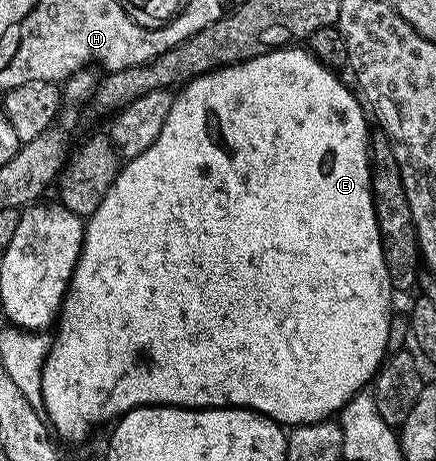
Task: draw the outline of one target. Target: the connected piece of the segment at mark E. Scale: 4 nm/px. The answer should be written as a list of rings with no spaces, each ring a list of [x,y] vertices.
[[[292,46],[292,47],[289,47],[289,48],[277,48],[277,49],[275,49],[275,51],[274,51],[274,52],[266,52],[266,54],[265,54],[265,55],[264,55],[264,56],[254,56],[254,57],[253,57],[253,58],[252,58],[252,59],[251,59],[251,60],[240,60],[240,61],[239,61],[239,63],[237,63],[237,64],[228,64],[228,65],[227,65],[227,67],[226,67],[226,68],[217,68],[217,69],[215,69],[215,71],[214,71],[214,72],[206,72],[206,74],[205,74],[205,75],[203,75],[203,76],[198,76],[198,77],[197,77],[197,78],[193,78],[193,79],[192,79],[192,80],[190,80],[190,81],[189,81],[189,82],[188,82],[188,84],[185,84],[185,85],[182,85],[182,87],[180,87],[180,88],[179,88],[179,89],[178,89],[178,92],[179,92],[179,96],[178,96],[178,92],[177,92],[177,95],[176,95],[176,96],[175,96],[175,97],[174,97],[174,99],[172,99],[172,101],[171,101],[171,109],[170,109],[170,110],[169,110],[169,114],[168,114],[168,115],[167,115],[167,117],[166,117],[166,118],[165,118],[165,126],[161,126],[161,134],[157,134],[157,142],[153,142],[153,146],[149,146],[149,150],[145,150],[145,154],[137,154],[137,155],[136,155],[136,156],[132,156],[132,157],[130,157],[130,159],[128,159],[128,160],[127,160],[127,161],[126,161],[126,163],[124,163],[124,164],[123,164],[123,165],[122,165],[122,167],[120,167],[120,170],[119,170],[119,173],[118,173],[118,174],[117,174],[117,178],[116,178],[116,179],[115,179],[115,181],[114,181],[114,182],[113,182],[113,186],[109,186],[109,194],[105,194],[105,198],[104,198],[104,199],[103,199],[103,201],[102,201],[102,202],[101,202],[101,206],[97,206],[97,210],[96,210],[96,211],[95,211],[95,212],[94,212],[94,213],[93,213],[93,214],[92,214],[92,216],[88,216],[88,217],[86,217],[86,220],[85,220],[85,227],[84,227],[84,229],[83,229],[83,249],[82,249],[82,250],[81,250],[81,254],[80,254],[80,255],[79,255],[79,260],[78,260],[78,261],[77,261],[77,263],[75,263],[75,269],[74,269],[74,270],[73,270],[73,278],[72,278],[72,279],[71,279],[71,281],[70,281],[70,282],[69,282],[69,286],[68,286],[68,287],[67,287],[67,293],[66,293],[66,294],[65,294],[65,298],[64,298],[64,299],[63,299],[63,306],[62,306],[62,309],[61,309],[61,311],[60,311],[60,313],[59,313],[59,315],[58,315],[58,317],[57,317],[57,329],[58,329],[58,328],[59,328],[59,333],[57,333],[57,334],[56,334],[56,333],[54,333],[54,336],[53,336],[53,339],[52,339],[52,342],[51,342],[51,349],[50,349],[50,350],[49,350],[49,354],[48,354],[48,355],[47,355],[47,359],[46,359],[46,360],[44,360],[44,362],[43,362],[43,402],[42,402],[42,405],[41,405],[41,408],[42,408],[42,411],[43,411],[43,412],[44,412],[44,413],[45,413],[45,416],[46,416],[46,419],[47,419],[47,420],[48,420],[48,421],[49,421],[49,424],[50,424],[50,427],[51,427],[51,428],[52,428],[52,429],[53,429],[53,432],[54,432],[54,435],[55,435],[55,432],[56,432],[56,434],[57,434],[57,435],[59,435],[59,436],[60,436],[60,438],[61,438],[61,439],[63,439],[63,440],[83,440],[83,439],[85,439],[85,438],[86,438],[86,436],[87,436],[87,435],[89,435],[89,434],[90,434],[90,432],[91,432],[91,431],[93,431],[93,430],[94,430],[94,428],[95,428],[95,427],[97,427],[97,426],[98,426],[98,424],[107,424],[107,423],[108,423],[108,424],[107,424],[107,425],[110,425],[110,424],[111,424],[111,423],[112,423],[112,422],[115,422],[115,421],[118,421],[118,419],[119,419],[119,417],[120,417],[120,416],[123,416],[123,415],[125,415],[125,413],[126,413],[126,412],[131,412],[131,411],[133,411],[133,409],[135,409],[135,408],[150,408],[150,407],[152,407],[152,406],[174,406],[174,407],[176,407],[176,408],[248,408],[248,409],[249,409],[249,410],[253,410],[253,411],[254,411],[254,412],[260,412],[260,413],[261,413],[261,415],[262,415],[262,416],[268,416],[268,418],[269,418],[269,419],[271,419],[271,420],[276,420],[276,422],[277,422],[277,423],[279,423],[279,424],[280,424],[280,425],[281,425],[281,426],[298,426],[298,425],[300,425],[300,424],[315,424],[315,423],[317,423],[317,422],[318,422],[318,421],[319,421],[319,420],[329,420],[329,419],[332,419],[332,417],[334,417],[334,416],[335,416],[335,415],[336,415],[336,414],[338,414],[338,413],[340,413],[340,412],[342,412],[342,411],[343,411],[343,407],[344,407],[344,406],[346,406],[346,405],[347,405],[347,404],[348,404],[348,402],[349,402],[349,401],[350,401],[350,400],[352,400],[352,398],[353,398],[353,397],[354,397],[354,396],[356,396],[356,394],[358,394],[358,392],[362,392],[362,391],[364,391],[364,389],[366,389],[366,388],[367,388],[367,387],[368,387],[368,385],[370,385],[370,384],[371,384],[371,383],[372,383],[372,381],[374,381],[374,379],[375,379],[375,377],[376,377],[376,375],[377,375],[377,373],[378,373],[378,371],[379,371],[379,369],[380,369],[380,367],[381,367],[381,365],[382,365],[382,363],[383,363],[383,361],[384,361],[384,359],[385,359],[385,357],[386,357],[386,356],[387,356],[387,355],[388,355],[388,352],[389,352],[389,347],[388,347],[388,348],[387,348],[387,343],[389,343],[389,342],[390,342],[390,340],[391,340],[391,296],[392,296],[392,297],[393,297],[393,289],[392,289],[392,286],[391,286],[391,283],[390,283],[390,282],[389,282],[389,270],[385,270],[385,254],[384,254],[384,253],[383,253],[383,243],[382,243],[382,242],[381,242],[381,234],[380,234],[380,233],[379,233],[379,227],[378,227],[378,226],[377,226],[377,214],[376,214],[376,213],[375,213],[375,207],[374,207],[374,206],[373,206],[373,190],[372,190],[372,189],[371,189],[371,153],[370,153],[370,151],[369,151],[369,127],[368,127],[368,128],[367,128],[367,120],[368,120],[368,124],[369,124],[369,116],[368,116],[368,113],[367,113],[367,112],[366,112],[366,111],[365,111],[365,108],[364,108],[364,105],[363,105],[363,104],[362,104],[362,103],[361,103],[361,100],[360,100],[360,97],[359,97],[359,96],[358,96],[358,95],[356,95],[356,93],[355,93],[355,92],[354,92],[354,91],[352,91],[352,92],[353,92],[353,93],[351,93],[351,92],[350,92],[350,90],[349,90],[349,89],[347,89],[347,88],[346,88],[346,86],[345,86],[345,85],[343,85],[343,84],[342,84],[342,82],[341,82],[341,81],[339,81],[339,80],[338,80],[338,78],[337,78],[337,77],[335,77],[335,76],[338,76],[338,75],[336,75],[336,73],[335,73],[335,72],[334,72],[334,71],[332,71],[332,69],[330,69],[330,68],[327,68],[327,67],[326,67],[326,66],[325,66],[325,65],[323,65],[323,64],[322,64],[322,63],[321,63],[321,61],[319,61],[319,60],[318,60],[318,58],[316,58],[316,56],[313,56],[313,55],[311,55],[311,53],[310,53],[310,52],[308,52],[308,51],[307,51],[307,49],[306,49],[306,47],[303,47],[303,46]]]

